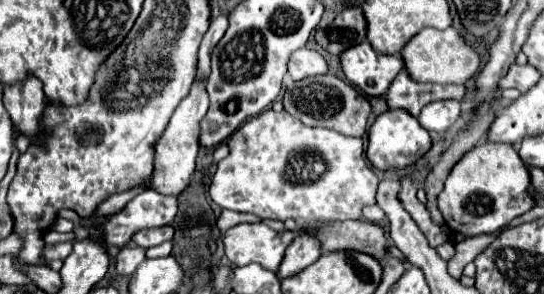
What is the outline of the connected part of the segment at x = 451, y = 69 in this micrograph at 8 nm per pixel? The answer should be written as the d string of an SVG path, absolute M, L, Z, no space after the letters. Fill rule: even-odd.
M433 27L423 29L405 45L405 51L401 51L401 57L405 61L405 69L411 75L411 79L421 83L441 83L441 85L467 83L479 73L479 67L481 67L479 53L453 27L443 31Z

